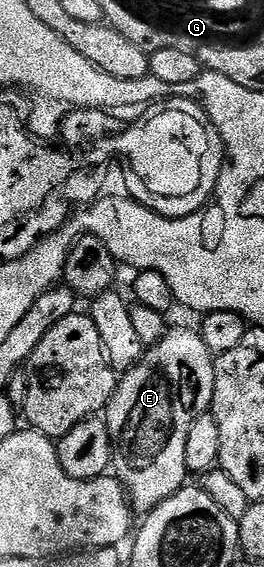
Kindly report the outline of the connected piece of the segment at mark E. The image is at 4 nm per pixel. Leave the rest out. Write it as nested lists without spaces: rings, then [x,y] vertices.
[[[173,327],[159,344],[153,344],[145,351],[136,367],[128,369],[117,379],[112,401],[104,409],[102,419],[108,425],[108,433],[115,445],[112,453],[114,475],[124,485],[124,491],[137,513],[151,512],[189,483],[186,437],[190,434],[190,426],[194,426],[194,418],[205,415],[212,407],[215,373],[214,354],[199,331]]]

